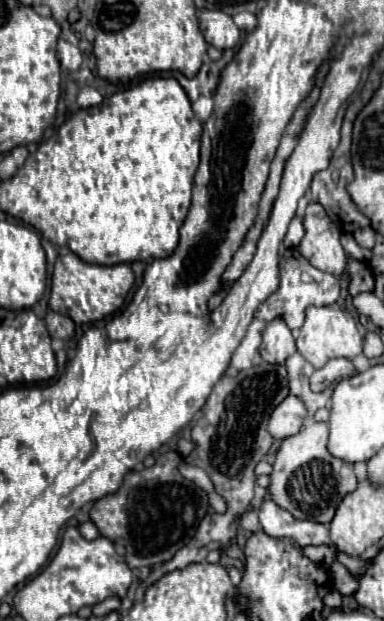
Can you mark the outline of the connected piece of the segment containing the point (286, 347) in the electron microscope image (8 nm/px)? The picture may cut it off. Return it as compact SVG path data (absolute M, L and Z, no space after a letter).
M273 319L267 323L261 335L259 353L267 363L285 363L285 359L295 353L295 339L285 321Z

